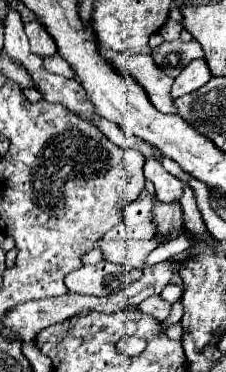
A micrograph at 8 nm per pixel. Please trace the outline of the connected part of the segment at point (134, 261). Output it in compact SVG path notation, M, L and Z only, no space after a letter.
M166 238L152 240L114 240L114 242L98 242L98 248L104 252L108 262L116 262L128 268L144 268L148 254Z

